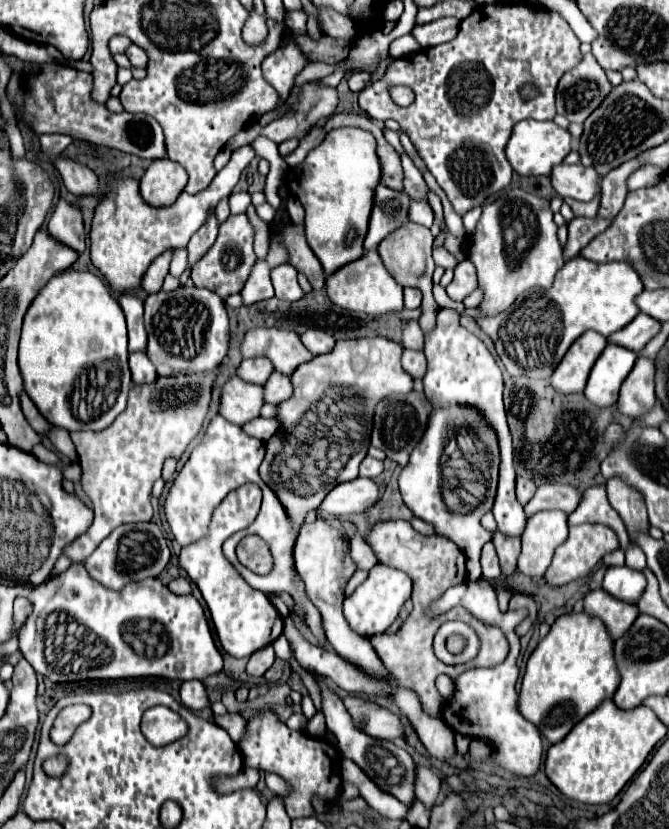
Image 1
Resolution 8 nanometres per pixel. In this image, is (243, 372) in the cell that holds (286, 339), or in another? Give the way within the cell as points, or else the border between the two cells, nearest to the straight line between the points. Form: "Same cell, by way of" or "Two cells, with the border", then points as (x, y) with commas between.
Two cells, with the border (241, 359), (267, 357), (273, 363), (275, 371)

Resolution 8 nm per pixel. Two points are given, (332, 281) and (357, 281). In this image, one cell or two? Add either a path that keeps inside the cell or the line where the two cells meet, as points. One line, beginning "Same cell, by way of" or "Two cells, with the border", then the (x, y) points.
Same cell, by way of (343, 286)

